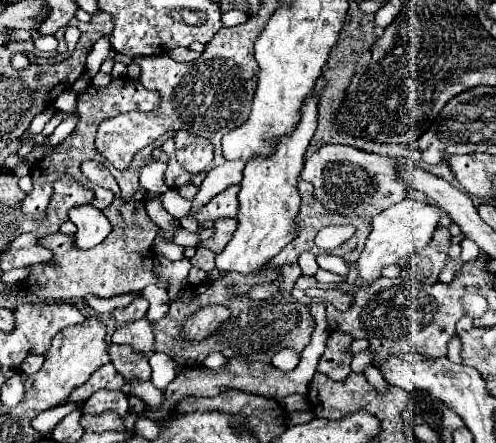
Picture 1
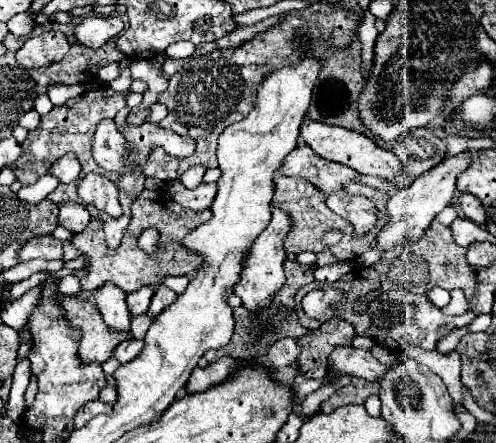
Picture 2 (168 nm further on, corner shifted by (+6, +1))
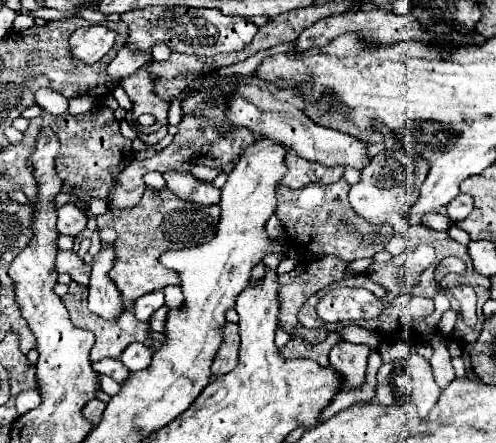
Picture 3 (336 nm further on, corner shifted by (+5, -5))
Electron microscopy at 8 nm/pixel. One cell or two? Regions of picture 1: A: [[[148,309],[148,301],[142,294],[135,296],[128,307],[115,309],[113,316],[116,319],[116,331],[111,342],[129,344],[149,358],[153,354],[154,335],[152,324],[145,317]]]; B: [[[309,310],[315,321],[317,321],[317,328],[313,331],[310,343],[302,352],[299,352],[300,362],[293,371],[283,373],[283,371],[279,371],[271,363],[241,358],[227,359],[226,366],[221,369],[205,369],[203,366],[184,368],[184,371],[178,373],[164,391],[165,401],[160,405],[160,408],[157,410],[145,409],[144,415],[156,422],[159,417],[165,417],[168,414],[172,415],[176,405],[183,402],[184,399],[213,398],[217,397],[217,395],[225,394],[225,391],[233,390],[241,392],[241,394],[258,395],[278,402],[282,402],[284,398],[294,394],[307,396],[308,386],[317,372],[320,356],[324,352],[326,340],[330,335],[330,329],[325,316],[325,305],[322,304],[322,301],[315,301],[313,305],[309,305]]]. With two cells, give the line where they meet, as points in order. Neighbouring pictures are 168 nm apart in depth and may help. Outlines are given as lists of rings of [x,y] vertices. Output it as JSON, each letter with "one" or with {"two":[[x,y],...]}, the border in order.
{"A":{"two":[[144,316],[132,321],[126,321],[116,327]]},"B":"one"}

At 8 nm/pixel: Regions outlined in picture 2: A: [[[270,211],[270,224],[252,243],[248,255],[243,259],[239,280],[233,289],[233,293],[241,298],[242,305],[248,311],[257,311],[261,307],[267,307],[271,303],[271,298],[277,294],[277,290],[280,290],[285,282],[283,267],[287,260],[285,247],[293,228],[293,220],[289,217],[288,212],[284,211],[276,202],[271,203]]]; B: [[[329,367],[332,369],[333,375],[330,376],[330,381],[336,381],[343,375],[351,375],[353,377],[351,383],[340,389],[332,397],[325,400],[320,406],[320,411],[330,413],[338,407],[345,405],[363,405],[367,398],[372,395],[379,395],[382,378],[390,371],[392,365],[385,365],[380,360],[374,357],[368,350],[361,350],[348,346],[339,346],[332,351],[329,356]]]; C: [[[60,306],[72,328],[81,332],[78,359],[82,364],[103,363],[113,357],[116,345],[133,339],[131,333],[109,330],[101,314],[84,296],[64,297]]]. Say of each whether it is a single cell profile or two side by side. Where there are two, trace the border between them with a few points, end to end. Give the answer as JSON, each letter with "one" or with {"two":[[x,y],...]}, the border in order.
{"A":"one","B":{"two":[[353,377],[363,377],[379,382]]},"C":"one"}

